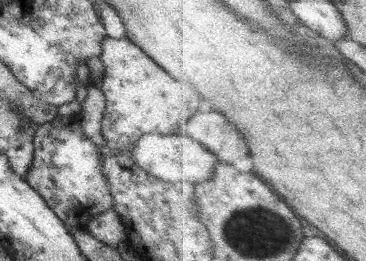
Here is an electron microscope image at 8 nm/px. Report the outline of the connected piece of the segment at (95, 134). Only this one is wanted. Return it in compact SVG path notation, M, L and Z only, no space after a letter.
M90 83L87 90L87 98L83 100L79 112L79 124L85 136L88 136L98 147L106 146L105 137L102 135L101 121L107 99L105 99L99 85Z

